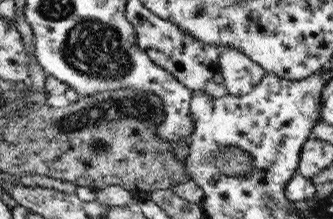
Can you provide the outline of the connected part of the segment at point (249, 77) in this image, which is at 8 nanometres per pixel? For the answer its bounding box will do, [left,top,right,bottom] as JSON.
[218,47,266,96]

